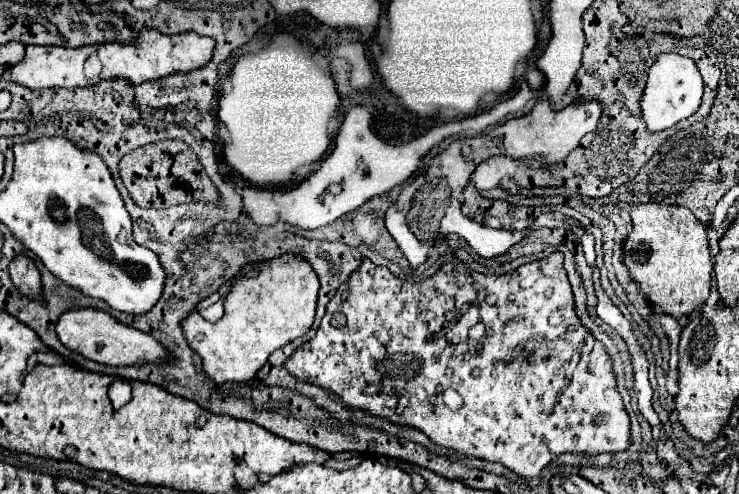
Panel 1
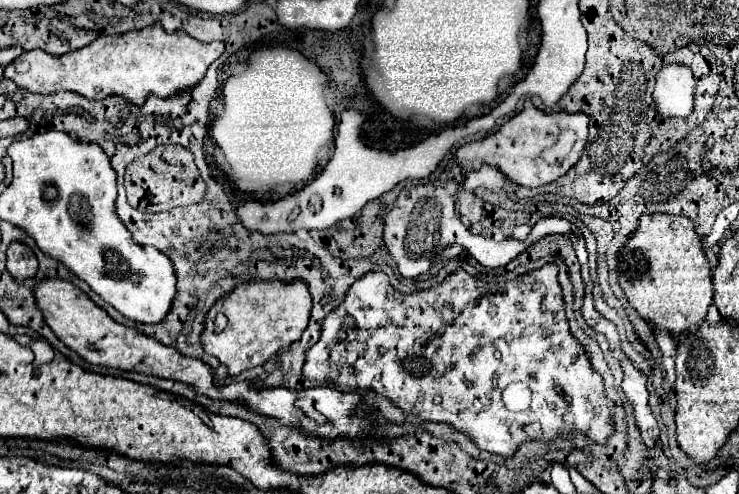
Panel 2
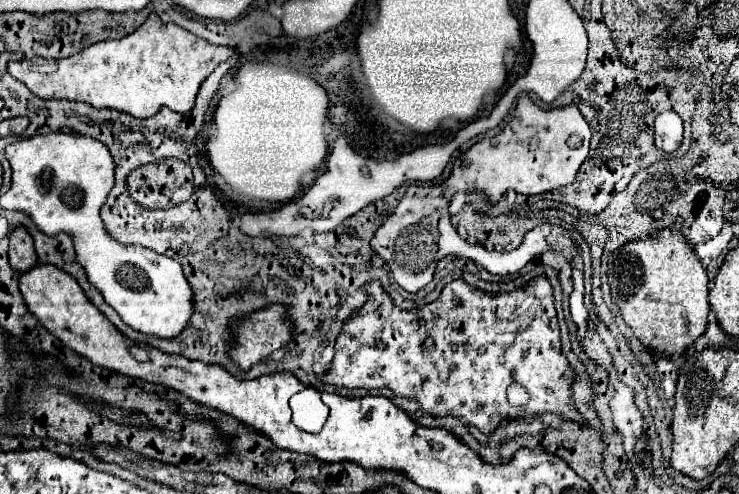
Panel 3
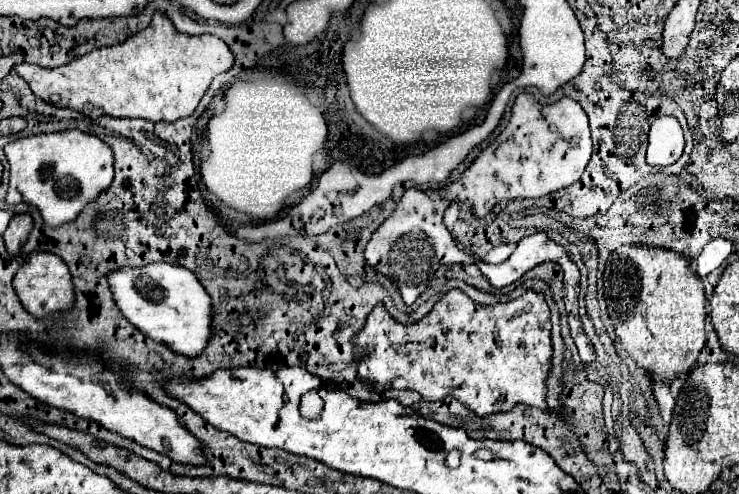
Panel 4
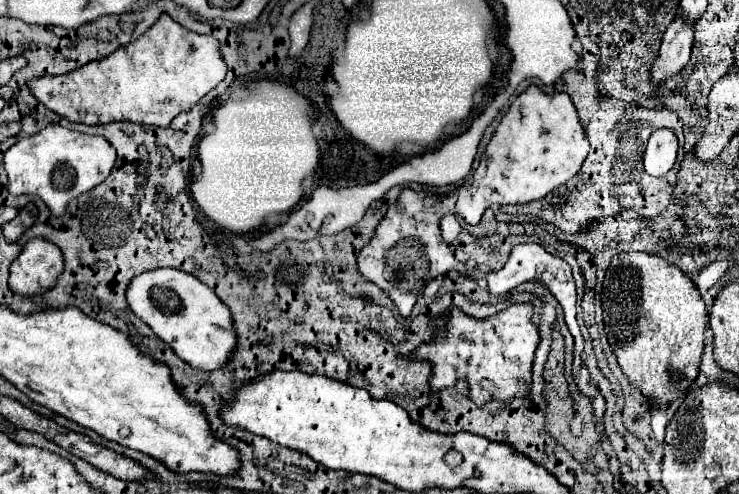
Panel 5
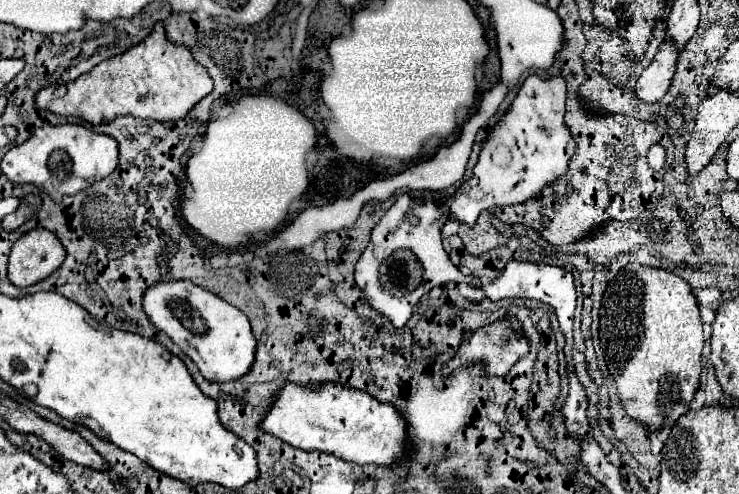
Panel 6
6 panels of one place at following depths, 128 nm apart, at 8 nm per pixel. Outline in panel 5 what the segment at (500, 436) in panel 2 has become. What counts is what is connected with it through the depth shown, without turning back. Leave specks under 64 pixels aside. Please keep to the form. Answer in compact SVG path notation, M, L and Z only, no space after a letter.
M512 304L486 320L470 318L452 308L444 328L438 328L438 340L422 344L412 358L432 362L430 388L434 392L454 386L464 376L470 384L470 398L478 406L484 406L488 400L508 402L516 396L526 396L530 390L532 358L540 342L540 334L530 318L532 304Z

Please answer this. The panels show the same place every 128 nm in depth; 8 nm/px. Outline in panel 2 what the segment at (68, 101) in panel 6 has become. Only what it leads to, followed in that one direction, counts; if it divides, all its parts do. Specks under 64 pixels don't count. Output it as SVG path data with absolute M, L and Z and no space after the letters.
M160 22L146 26L138 32L126 32L118 36L100 36L82 50L68 52L64 56L44 54L42 50L24 52L4 70L4 78L14 80L20 88L36 94L54 94L62 90L76 92L80 96L102 100L108 96L122 96L134 106L142 106L148 96L170 98L196 86L208 66L220 58L224 42L200 42L186 32L168 34Z

